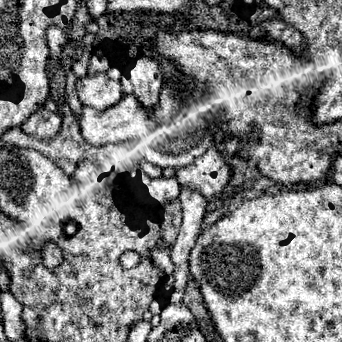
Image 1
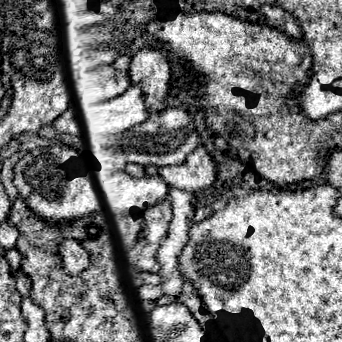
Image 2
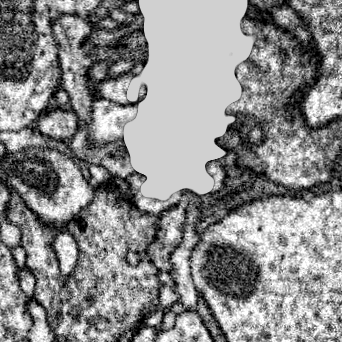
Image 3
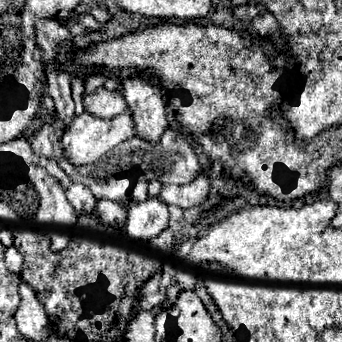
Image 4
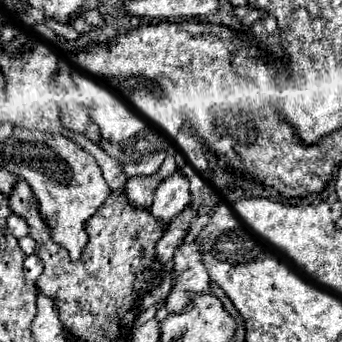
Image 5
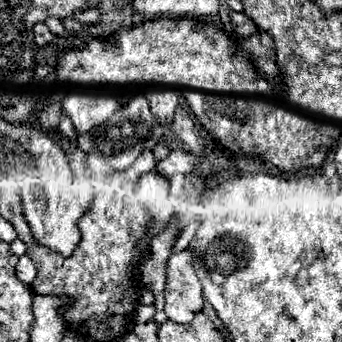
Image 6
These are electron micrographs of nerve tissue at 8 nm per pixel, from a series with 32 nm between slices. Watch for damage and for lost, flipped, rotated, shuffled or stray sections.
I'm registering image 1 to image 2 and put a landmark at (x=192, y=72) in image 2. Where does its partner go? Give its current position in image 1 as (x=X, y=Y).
(x=184, y=86)

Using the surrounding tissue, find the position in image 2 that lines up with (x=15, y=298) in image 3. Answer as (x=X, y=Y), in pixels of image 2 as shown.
(x=11, y=299)

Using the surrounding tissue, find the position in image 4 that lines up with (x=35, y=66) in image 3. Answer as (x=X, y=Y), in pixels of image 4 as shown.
(x=25, y=75)

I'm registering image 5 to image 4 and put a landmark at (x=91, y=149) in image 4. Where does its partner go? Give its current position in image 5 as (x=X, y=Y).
(x=129, y=125)

